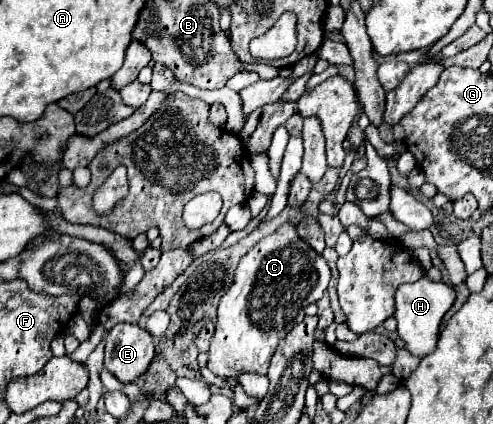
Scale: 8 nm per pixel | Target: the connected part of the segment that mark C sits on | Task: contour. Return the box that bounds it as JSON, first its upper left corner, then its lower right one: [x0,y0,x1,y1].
[208,224,330,378]

